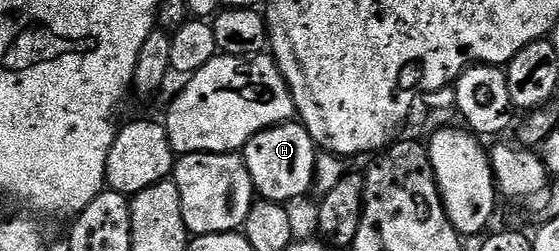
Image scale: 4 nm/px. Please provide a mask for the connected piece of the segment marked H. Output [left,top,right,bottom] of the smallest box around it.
[241,121,317,204]

